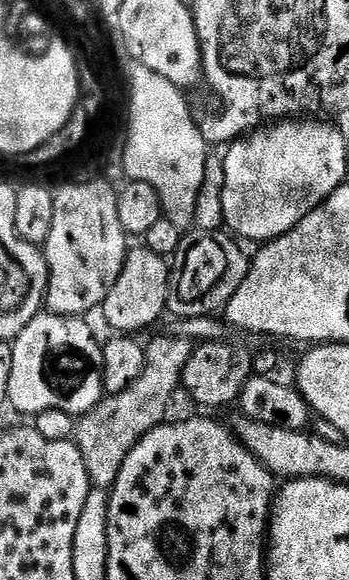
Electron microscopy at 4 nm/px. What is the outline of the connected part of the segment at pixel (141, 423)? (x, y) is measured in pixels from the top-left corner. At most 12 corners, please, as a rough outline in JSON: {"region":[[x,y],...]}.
{"region":[[194,343],[145,346],[139,380],[76,419],[92,489],[170,417]]}

